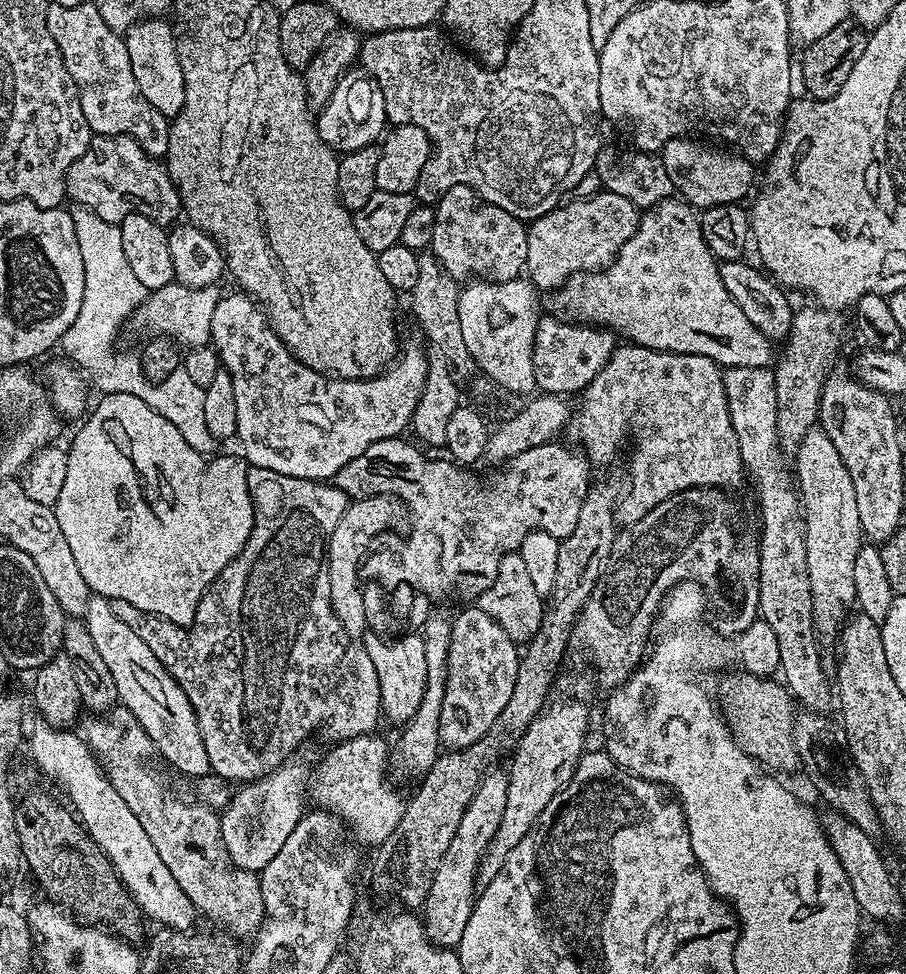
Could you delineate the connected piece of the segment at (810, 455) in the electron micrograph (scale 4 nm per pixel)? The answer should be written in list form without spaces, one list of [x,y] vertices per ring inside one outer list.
[[[817,426],[809,430],[794,453],[794,484],[798,489],[806,534],[806,566],[812,595],[812,617],[821,637],[835,637],[845,623],[844,611],[855,601],[854,558],[862,543],[858,502],[854,498],[854,482],[842,454],[834,442]]]

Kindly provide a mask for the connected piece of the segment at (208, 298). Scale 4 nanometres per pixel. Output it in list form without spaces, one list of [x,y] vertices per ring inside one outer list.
[[[173,282],[145,295],[134,313],[134,320],[152,336],[168,336],[185,349],[203,348],[212,339],[210,322],[214,319],[214,308],[218,306],[221,295],[221,289],[216,286],[191,288]]]

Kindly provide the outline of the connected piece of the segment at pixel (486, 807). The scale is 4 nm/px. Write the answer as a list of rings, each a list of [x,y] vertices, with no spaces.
[[[502,764],[492,765],[481,778],[479,788],[471,799],[470,806],[463,812],[462,821],[438,869],[432,874],[431,886],[424,906],[420,910],[424,934],[436,947],[456,948],[469,922],[476,897],[476,870],[486,846],[502,822],[506,808],[506,793],[509,789],[509,769]]]

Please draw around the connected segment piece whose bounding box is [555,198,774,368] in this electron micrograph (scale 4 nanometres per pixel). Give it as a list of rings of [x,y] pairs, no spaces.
[[[680,198],[665,199],[659,201],[652,208],[647,209],[641,215],[640,224],[634,230],[634,234],[620,247],[620,252],[613,258],[612,263],[607,268],[595,272],[585,272],[572,277],[571,280],[567,280],[567,282],[560,285],[555,296],[557,306],[564,311],[561,313],[567,319],[581,324],[591,324],[597,328],[606,328],[609,332],[619,334],[621,337],[623,337],[622,335],[628,336],[624,338],[627,338],[631,343],[641,344],[643,348],[653,348],[659,352],[698,354],[702,358],[710,358],[724,368],[768,368],[774,360],[774,355],[772,356],[773,341],[767,340],[754,326],[754,322],[750,322],[750,318],[746,318],[746,314],[742,314],[742,309],[739,308],[738,302],[734,302],[734,298],[730,298],[730,294],[726,291],[726,286],[722,286],[720,265],[702,238],[700,217],[691,204]]]

